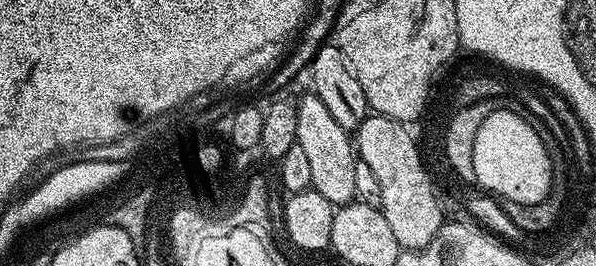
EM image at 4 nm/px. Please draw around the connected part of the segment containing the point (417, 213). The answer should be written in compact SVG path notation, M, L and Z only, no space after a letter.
M373 114L366 118L363 125L355 132L355 150L360 161L366 162L371 167L371 172L375 172L375 176L379 180L379 192L381 193L379 209L387 220L395 240L405 250L421 250L433 239L435 232L439 232L439 228L443 224L443 206L441 202L437 203L437 194L433 191L432 184L429 183L429 174L425 171L424 164L421 163L421 154L417 151L412 136L405 130L408 129L393 118Z

